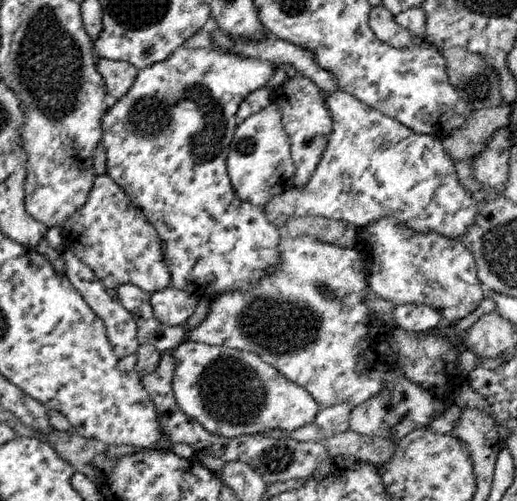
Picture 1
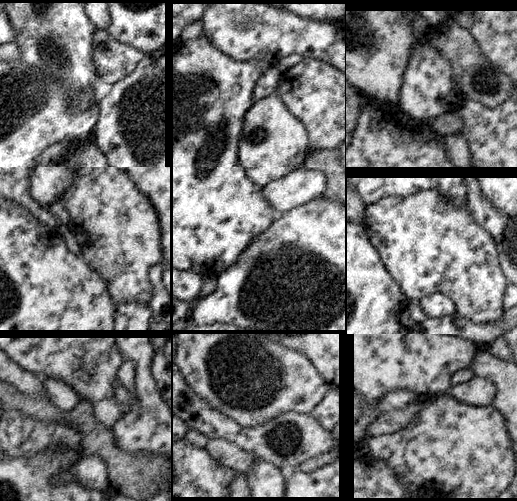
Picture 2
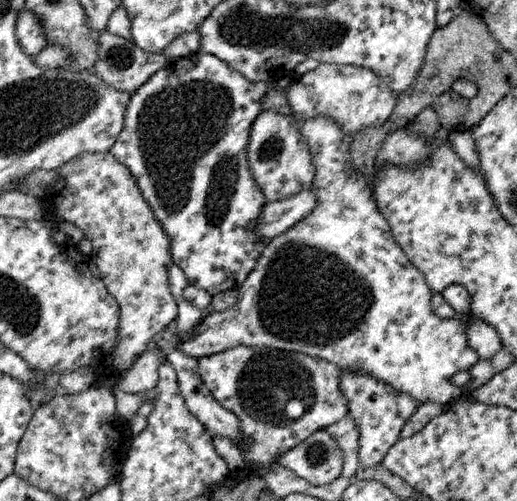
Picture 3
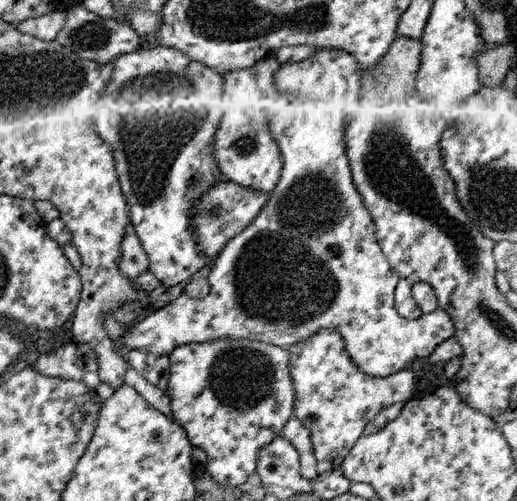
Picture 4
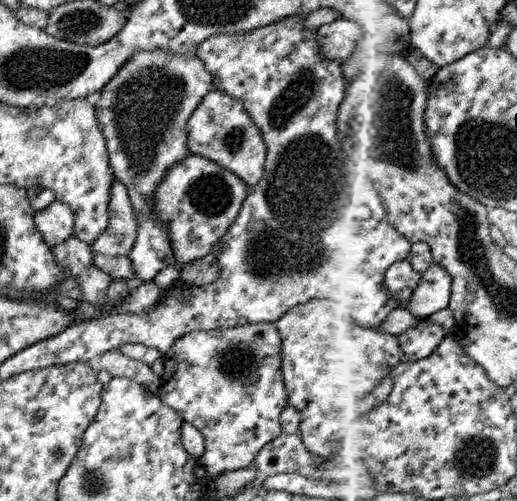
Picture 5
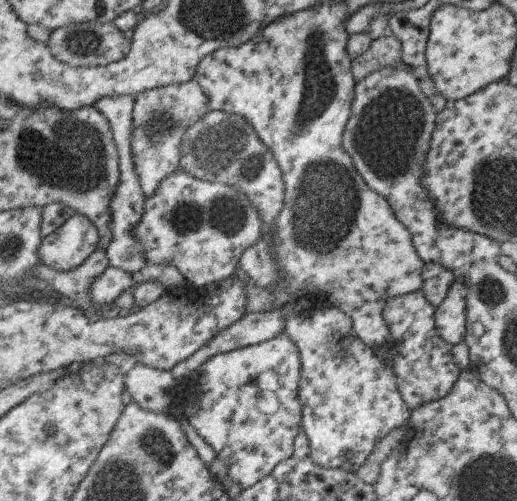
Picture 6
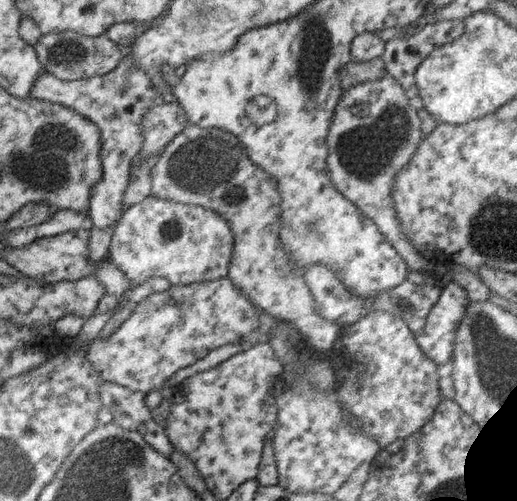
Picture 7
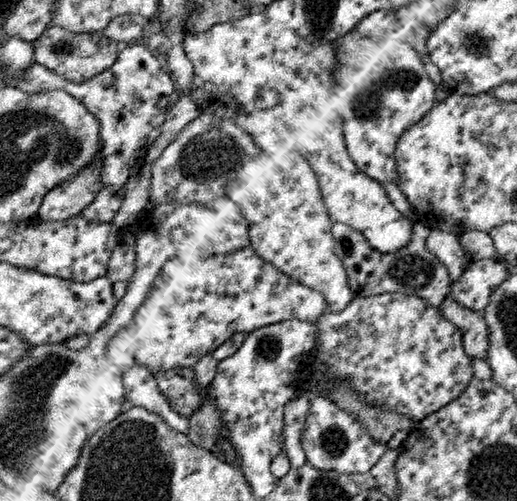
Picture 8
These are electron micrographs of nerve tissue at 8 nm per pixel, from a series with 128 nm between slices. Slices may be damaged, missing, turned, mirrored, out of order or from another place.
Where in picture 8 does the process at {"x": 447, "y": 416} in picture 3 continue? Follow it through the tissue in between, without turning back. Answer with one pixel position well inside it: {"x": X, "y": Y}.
{"x": 475, "y": 468}

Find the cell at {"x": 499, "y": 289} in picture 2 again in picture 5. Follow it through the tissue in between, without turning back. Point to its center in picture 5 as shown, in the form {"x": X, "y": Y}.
{"x": 500, "y": 313}

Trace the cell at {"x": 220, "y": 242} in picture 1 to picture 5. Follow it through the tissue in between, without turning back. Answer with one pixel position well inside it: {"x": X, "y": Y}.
{"x": 143, "y": 110}

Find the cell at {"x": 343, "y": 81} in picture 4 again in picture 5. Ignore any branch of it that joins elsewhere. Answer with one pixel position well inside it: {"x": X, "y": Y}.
{"x": 335, "y": 41}

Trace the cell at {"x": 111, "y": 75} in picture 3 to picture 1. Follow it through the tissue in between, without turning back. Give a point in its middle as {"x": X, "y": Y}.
{"x": 118, "y": 76}

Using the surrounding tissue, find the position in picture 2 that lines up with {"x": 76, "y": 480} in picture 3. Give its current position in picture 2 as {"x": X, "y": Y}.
{"x": 49, "y": 468}

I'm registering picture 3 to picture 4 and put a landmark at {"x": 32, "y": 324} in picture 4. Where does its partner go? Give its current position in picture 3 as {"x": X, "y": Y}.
{"x": 65, "y": 347}

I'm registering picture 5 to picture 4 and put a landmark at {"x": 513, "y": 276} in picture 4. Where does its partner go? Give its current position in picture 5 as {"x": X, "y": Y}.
{"x": 508, "y": 237}

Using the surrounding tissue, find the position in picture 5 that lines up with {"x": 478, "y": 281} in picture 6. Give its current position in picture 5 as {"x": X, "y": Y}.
{"x": 463, "y": 249}

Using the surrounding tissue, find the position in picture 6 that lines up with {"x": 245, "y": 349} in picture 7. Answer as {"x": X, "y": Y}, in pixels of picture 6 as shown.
{"x": 265, "y": 332}

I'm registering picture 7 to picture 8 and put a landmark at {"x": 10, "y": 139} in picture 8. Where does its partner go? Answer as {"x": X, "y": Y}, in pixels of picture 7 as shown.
{"x": 4, "y": 139}

